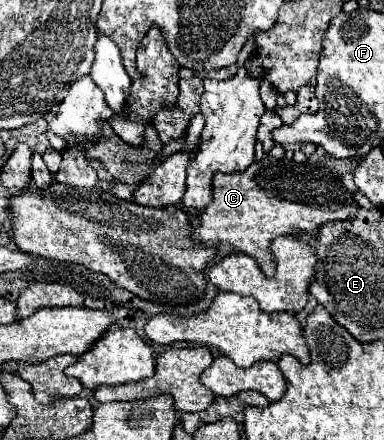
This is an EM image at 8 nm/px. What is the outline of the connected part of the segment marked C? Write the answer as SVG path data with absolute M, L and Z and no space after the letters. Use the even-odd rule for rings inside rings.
M311 146L307 164L297 164L289 158L265 158L239 174L215 174L213 200L199 212L199 224L193 228L191 238L201 244L229 244L237 252L255 258L265 276L273 276L275 264L269 254L273 238L313 232L325 222L349 220L357 212L353 192L345 188L343 176L333 168L335 162L323 154L323 148Z

